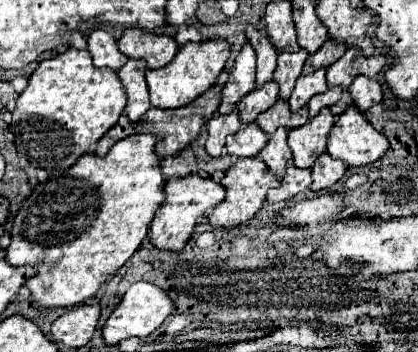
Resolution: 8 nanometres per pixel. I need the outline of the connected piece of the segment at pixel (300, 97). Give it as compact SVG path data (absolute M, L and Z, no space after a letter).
M318 69L314 73L310 73L310 75L300 75L298 81L296 81L296 87L294 87L294 93L292 93L288 105L296 113L302 107L306 107L308 101L314 95L324 93L326 89L328 89L328 85L326 85L326 69Z

